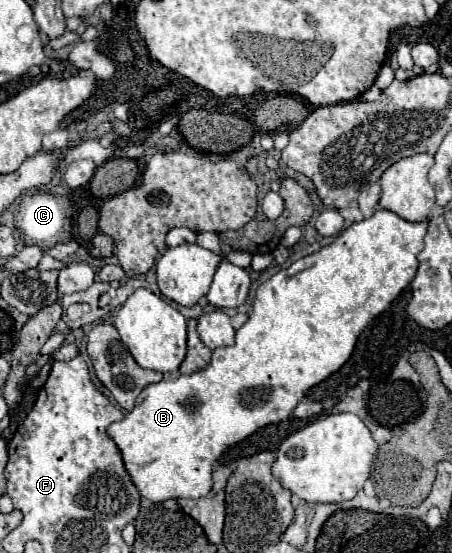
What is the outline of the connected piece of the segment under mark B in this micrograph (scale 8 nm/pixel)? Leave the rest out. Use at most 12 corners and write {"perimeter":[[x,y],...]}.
{"perimeter":[[379,208],[259,284],[231,348],[107,428],[141,498],[197,500],[409,286]]}

